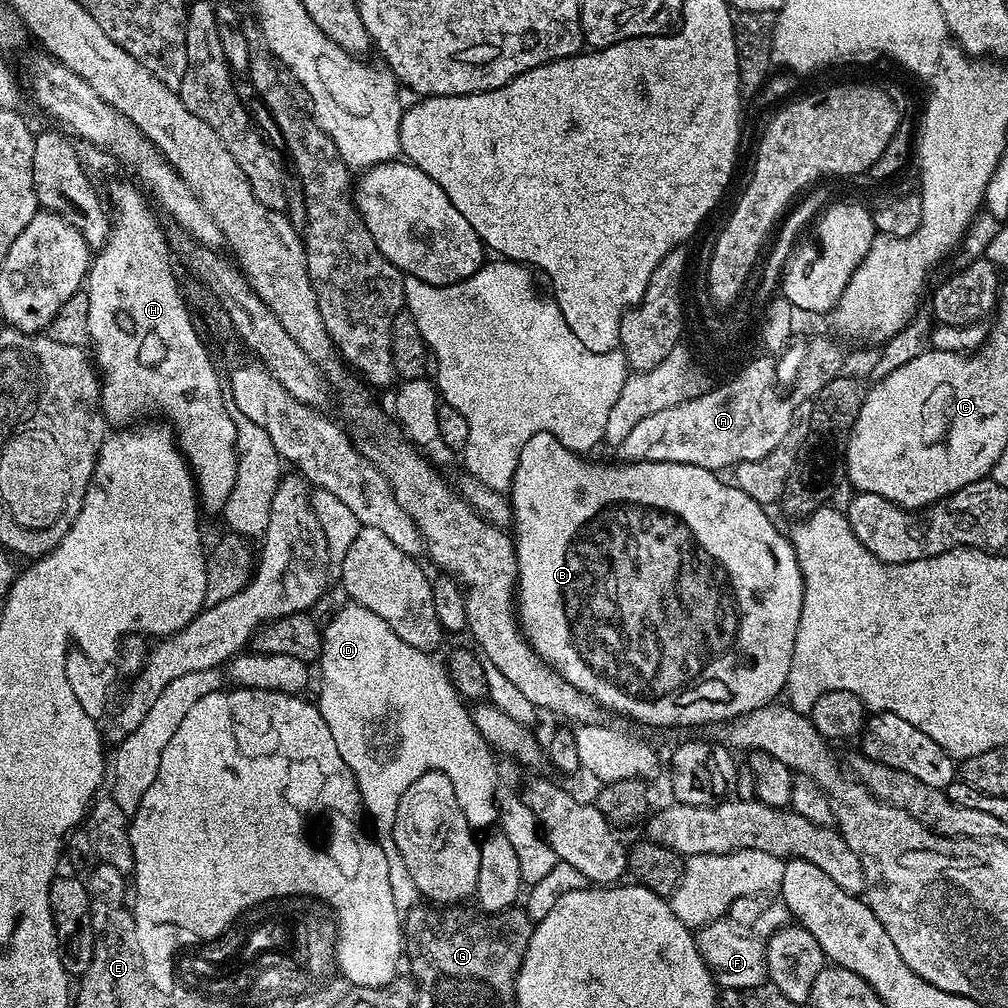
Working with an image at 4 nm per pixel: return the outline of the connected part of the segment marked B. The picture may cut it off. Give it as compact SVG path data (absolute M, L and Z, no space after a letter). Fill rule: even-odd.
M548 432L534 434L522 446L518 454L516 469L510 481L510 503L512 506L511 527L514 531L514 543L516 546L516 603L514 605L516 615L520 621L520 628L524 632L528 645L545 660L551 668L560 676L570 682L582 694L586 694L591 700L596 701L601 709L612 712L625 712L632 720L641 720L644 724L661 724L664 728L688 728L691 724L716 724L719 720L731 722L737 716L745 716L750 710L758 710L762 706L773 703L776 696L785 691L790 674L790 658L794 654L794 638L798 634L798 618L802 614L802 594L804 583L798 566L796 551L792 548L791 539L784 536L776 529L776 524L767 516L765 505L754 502L750 494L742 494L742 490L736 487L735 483L719 480L720 476L715 471L703 469L702 466L684 465L678 462L652 462L634 461L632 463L617 462L618 464L591 464L588 458L582 458L581 453L572 452L558 442Z

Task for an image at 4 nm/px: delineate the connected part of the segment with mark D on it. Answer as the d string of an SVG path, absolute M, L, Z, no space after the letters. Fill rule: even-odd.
M344 602L333 614L332 621L323 625L322 635L318 707L322 718L326 718L326 726L330 726L342 762L346 762L354 774L360 803L370 821L371 835L378 846L384 844L382 854L386 854L394 906L406 914L413 908L408 905L408 896L404 896L406 862L400 864L402 854L396 856L398 846L392 837L392 827L398 802L410 783L408 768L435 770L446 774L446 778L456 776L454 794L468 804L468 825L473 830L488 830L498 820L498 756L488 747L482 734L478 734L471 711L450 682L447 667L423 648L412 649L412 748L376 748L372 740L384 740L388 728L392 728L392 716L388 716L388 676L384 676L384 672L388 672L388 668L384 668L384 622L374 610Z

